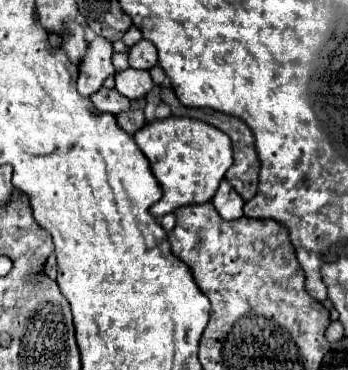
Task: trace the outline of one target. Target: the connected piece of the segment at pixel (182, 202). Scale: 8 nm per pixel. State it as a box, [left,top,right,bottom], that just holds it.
[134,116,232,218]

